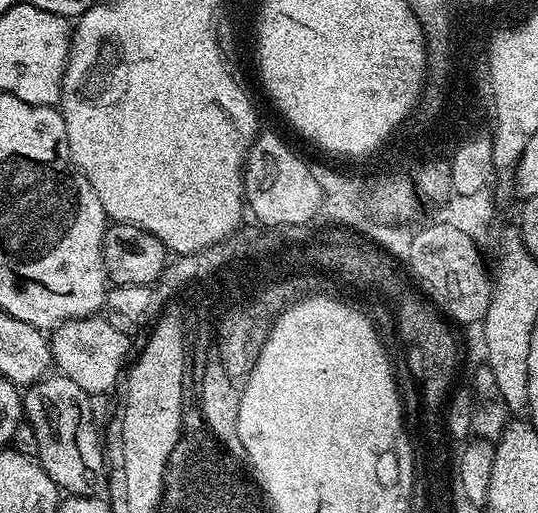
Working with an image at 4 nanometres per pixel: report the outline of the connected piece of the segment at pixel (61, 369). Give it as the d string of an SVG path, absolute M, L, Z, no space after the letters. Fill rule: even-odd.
M96 313L86 315L84 319L60 323L50 332L49 342L51 358L58 374L73 381L88 396L92 396L116 390L119 375L124 372L128 362L127 350L130 349L132 340L125 333L113 329L113 325L109 325L102 314Z

